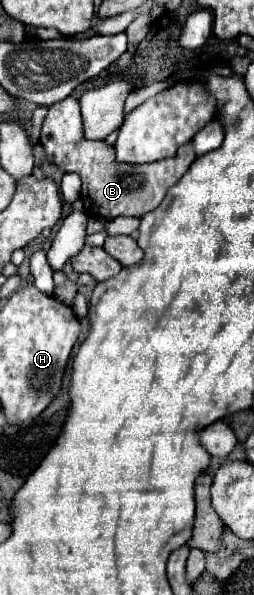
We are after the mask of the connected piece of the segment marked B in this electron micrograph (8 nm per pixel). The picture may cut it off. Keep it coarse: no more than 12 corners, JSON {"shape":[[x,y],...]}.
{"shape":[[75,97],[49,107],[41,145],[81,175],[83,205],[143,217],[195,161],[191,141],[145,165],[83,137]]}

